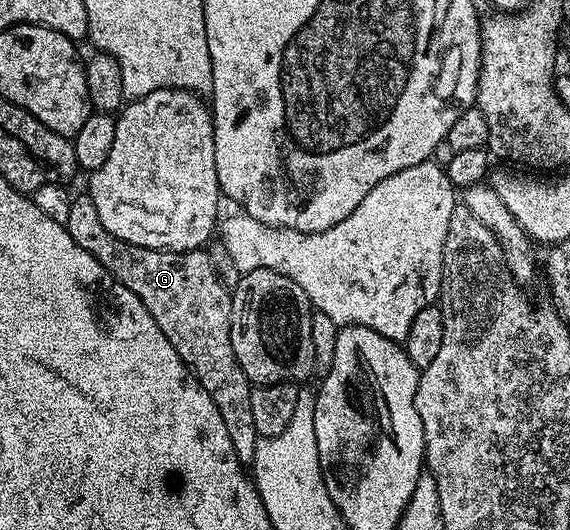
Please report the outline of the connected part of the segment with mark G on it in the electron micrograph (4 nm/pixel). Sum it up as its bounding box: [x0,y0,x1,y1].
[66,195,258,466]

